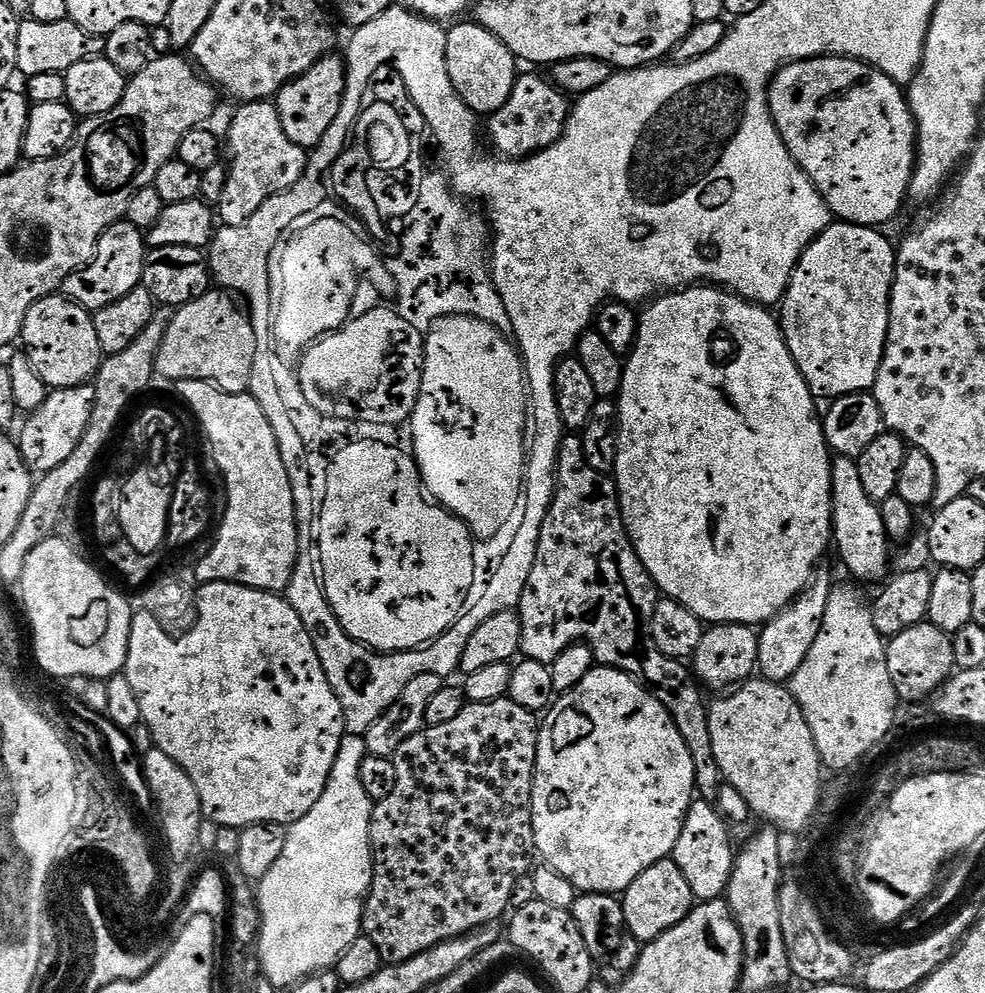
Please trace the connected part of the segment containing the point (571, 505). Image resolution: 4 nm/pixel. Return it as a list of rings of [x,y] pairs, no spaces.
[[[568,434],[561,439],[560,452],[556,455],[555,478],[552,505],[540,527],[536,557],[518,605],[522,622],[521,653],[529,660],[551,666],[562,650],[572,644],[587,644],[597,665],[617,668],[619,672],[637,680],[651,696],[662,702],[662,706],[666,706],[674,718],[682,734],[682,742],[686,742],[686,750],[690,750],[690,758],[694,758],[697,793],[703,799],[715,801],[720,793],[722,777],[718,762],[714,762],[714,742],[710,742],[710,718],[708,704],[703,696],[705,693],[693,669],[685,661],[666,658],[666,654],[654,646],[652,619],[658,589],[646,566],[638,558],[628,531],[624,528],[615,479],[594,470],[594,466],[586,462],[584,438],[580,434]]]

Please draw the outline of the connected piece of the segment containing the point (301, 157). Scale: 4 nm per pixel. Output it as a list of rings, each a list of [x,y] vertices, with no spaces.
[[[253,100],[239,105],[236,117],[228,128],[226,152],[232,155],[232,165],[227,165],[226,190],[218,205],[218,220],[223,227],[242,226],[272,196],[292,188],[302,178],[308,165],[309,153],[302,146],[286,138],[282,118],[278,118],[275,103]]]

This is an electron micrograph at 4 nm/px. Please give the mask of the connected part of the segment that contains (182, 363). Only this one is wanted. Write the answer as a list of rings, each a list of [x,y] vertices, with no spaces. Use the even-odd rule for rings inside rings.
[[[209,290],[202,298],[194,298],[194,302],[175,309],[156,355],[155,375],[165,376],[169,382],[205,380],[230,394],[248,392],[254,370],[256,335],[245,309],[235,302],[227,291]]]

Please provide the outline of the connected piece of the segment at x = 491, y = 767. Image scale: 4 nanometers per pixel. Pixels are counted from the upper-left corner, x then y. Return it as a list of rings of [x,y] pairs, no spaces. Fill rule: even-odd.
[[[507,698],[481,704],[468,702],[465,703],[462,714],[458,714],[458,718],[442,722],[442,726],[425,726],[421,732],[414,734],[414,738],[406,738],[406,742],[402,742],[402,746],[398,746],[396,753],[391,756],[398,779],[394,790],[386,798],[375,801],[372,809],[372,884],[368,887],[368,897],[364,899],[364,913],[360,923],[362,934],[370,938],[370,942],[374,942],[374,950],[378,950],[385,965],[405,964],[410,958],[422,954],[422,950],[430,950],[442,942],[465,936],[468,932],[477,932],[480,928],[500,922],[496,920],[505,919],[518,878],[533,871],[532,859],[535,861],[538,856],[532,829],[532,783],[536,773],[536,747],[539,737],[540,724],[537,713],[518,706],[518,702]]]

